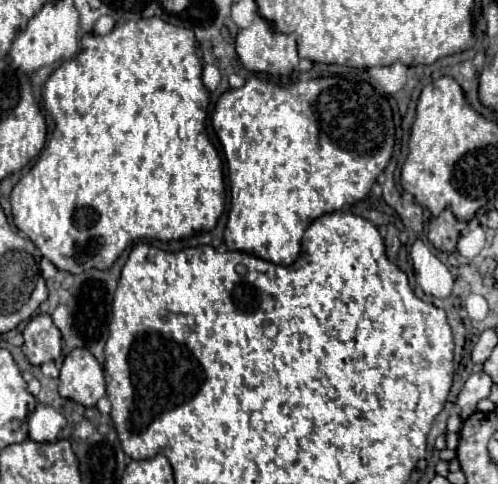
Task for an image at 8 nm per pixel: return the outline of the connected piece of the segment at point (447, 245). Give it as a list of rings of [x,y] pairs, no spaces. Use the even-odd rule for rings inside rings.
[[[443,210],[437,218],[429,220],[427,238],[435,246],[435,250],[439,250],[439,252],[455,252],[457,238],[459,238],[459,232],[457,232],[455,226],[457,226],[457,220],[451,214],[451,210]]]

